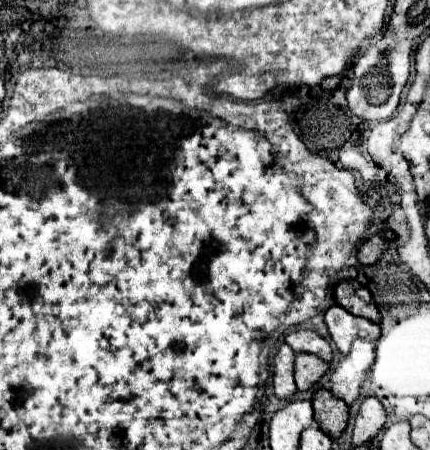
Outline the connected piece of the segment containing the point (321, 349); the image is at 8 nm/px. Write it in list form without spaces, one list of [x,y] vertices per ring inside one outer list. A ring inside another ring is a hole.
[[[295,330],[285,336],[285,342],[295,350],[295,352],[311,352],[317,354],[323,360],[331,360],[331,346],[325,338],[321,338],[313,330]]]

